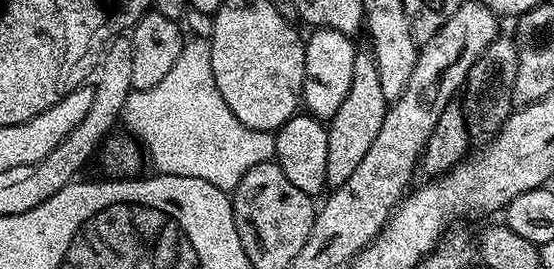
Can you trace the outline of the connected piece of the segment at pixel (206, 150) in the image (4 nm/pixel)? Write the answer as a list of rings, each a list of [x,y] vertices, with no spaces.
[[[194,37],[183,44],[180,59],[172,63],[172,71],[168,71],[156,87],[132,91],[124,103],[120,121],[123,126],[126,124],[125,132],[140,143],[149,164],[151,161],[158,173],[204,179],[204,183],[212,183],[212,187],[227,191],[234,190],[252,167],[275,160],[275,134],[244,127],[244,123],[232,115],[232,107],[224,103],[224,95],[220,95],[220,87],[216,87],[216,79],[212,75],[210,43],[204,37]]]

